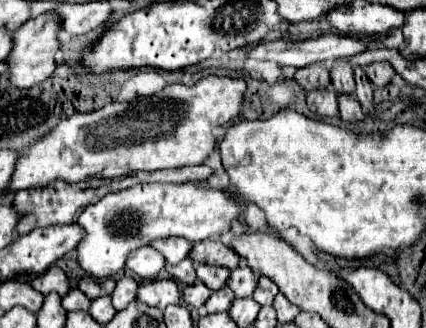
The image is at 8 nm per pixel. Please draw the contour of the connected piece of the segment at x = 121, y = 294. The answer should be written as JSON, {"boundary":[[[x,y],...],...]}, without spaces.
{"boundary":[[[122,276],[116,280],[116,288],[114,292],[110,294],[112,298],[112,306],[116,310],[124,310],[124,306],[128,306],[134,298],[136,298],[136,288],[138,288],[138,282],[130,276]]]}

